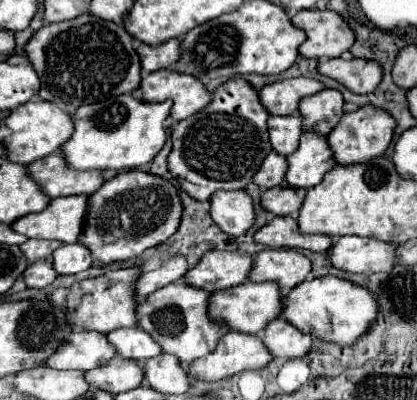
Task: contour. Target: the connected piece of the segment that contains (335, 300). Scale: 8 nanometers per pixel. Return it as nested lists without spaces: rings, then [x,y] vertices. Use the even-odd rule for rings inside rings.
[[[333,275],[299,283],[287,295],[283,295],[281,301],[283,309],[279,317],[313,339],[323,339],[341,347],[353,345],[377,317],[377,301],[373,295],[369,295],[369,291]]]

